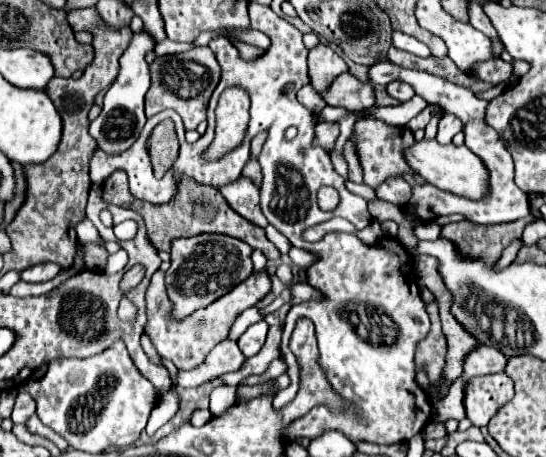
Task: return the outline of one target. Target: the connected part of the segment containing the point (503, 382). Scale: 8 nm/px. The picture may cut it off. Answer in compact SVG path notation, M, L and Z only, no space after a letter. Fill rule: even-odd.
M487 374L475 376L467 380L465 388L465 416L471 420L473 426L483 428L489 424L491 416L513 396L513 380L505 374Z

